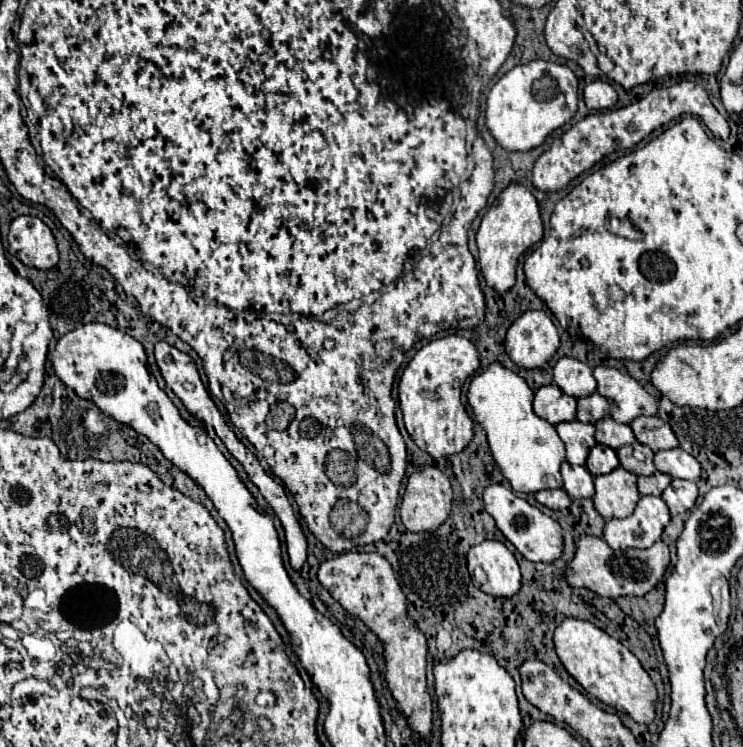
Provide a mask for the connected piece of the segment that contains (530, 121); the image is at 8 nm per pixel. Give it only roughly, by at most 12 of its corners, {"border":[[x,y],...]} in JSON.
{"border":[[566,64],[508,70],[486,100],[504,150],[532,150],[578,110]]}

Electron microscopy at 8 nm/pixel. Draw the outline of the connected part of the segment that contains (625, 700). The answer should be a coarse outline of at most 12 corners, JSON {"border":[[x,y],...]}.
{"border":[[564,618],[554,646],[594,698],[640,724],[658,692],[604,630]]}

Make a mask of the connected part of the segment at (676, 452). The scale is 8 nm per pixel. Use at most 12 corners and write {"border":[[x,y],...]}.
{"border":[[680,446],[654,454],[656,470],[686,480],[700,478],[700,462]]}

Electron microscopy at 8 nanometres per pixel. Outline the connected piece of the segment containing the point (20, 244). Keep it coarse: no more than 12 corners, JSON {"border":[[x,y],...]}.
{"border":[[36,216],[10,224],[8,252],[22,264],[58,264],[50,228]]}

